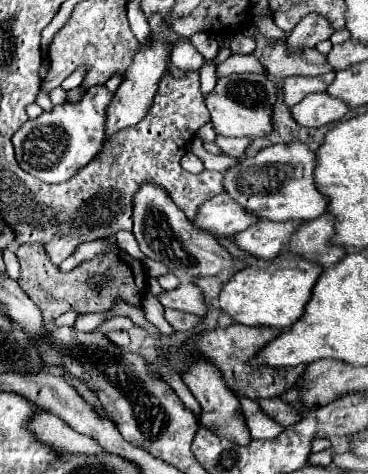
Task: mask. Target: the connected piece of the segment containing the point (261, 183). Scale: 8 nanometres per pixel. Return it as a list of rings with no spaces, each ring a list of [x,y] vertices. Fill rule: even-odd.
[[[274,144],[260,150],[254,158],[246,158],[224,172],[224,188],[242,208],[254,212],[262,220],[314,220],[326,212],[326,198],[314,186],[316,154],[300,144]]]

